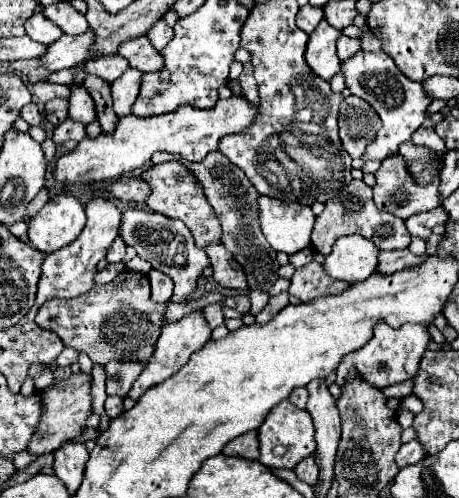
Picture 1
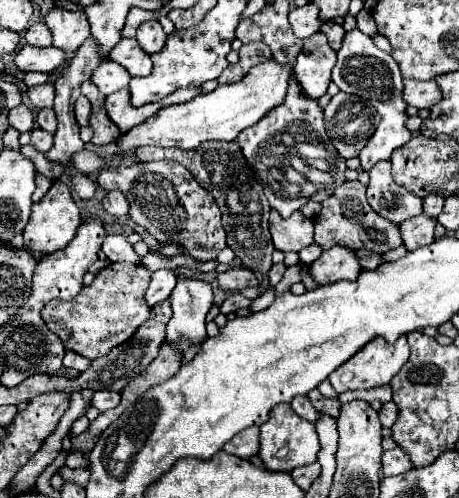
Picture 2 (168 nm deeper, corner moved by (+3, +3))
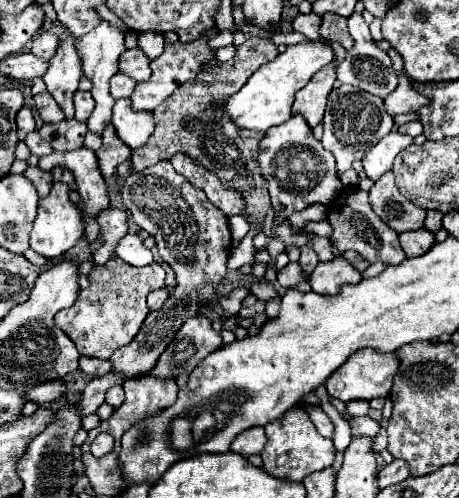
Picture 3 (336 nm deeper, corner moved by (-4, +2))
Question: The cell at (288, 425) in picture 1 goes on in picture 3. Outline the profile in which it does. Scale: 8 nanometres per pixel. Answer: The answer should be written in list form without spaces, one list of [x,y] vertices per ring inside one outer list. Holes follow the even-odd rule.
[[[290,408],[282,414],[282,418],[270,422],[264,426],[268,442],[262,450],[262,470],[266,470],[270,476],[290,482],[302,482],[308,474],[324,470],[332,466],[334,462],[334,444],[332,440],[318,434],[316,426],[308,418],[304,408]]]

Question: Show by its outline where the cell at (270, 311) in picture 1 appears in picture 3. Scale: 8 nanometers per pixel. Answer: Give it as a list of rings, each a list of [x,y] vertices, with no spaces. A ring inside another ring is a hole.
[[[308,240],[306,244],[304,244],[304,248],[302,248],[302,256],[300,256],[300,266],[304,268],[304,272],[312,272],[316,266],[318,266],[318,256],[316,256],[316,252],[312,250],[312,242]]]

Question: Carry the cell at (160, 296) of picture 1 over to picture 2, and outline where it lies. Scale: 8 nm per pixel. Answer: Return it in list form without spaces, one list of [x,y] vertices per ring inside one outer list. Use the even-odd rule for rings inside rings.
[[[161,269],[161,271],[155,271],[151,275],[151,283],[149,283],[149,289],[145,293],[145,301],[149,303],[149,307],[165,301],[169,297],[169,293],[173,291],[177,279],[173,275],[173,271],[169,269]]]

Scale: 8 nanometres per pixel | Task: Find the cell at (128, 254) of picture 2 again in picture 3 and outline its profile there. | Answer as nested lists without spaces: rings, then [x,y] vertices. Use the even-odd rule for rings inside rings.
[[[132,232],[126,234],[126,236],[120,240],[120,244],[118,244],[118,248],[116,248],[116,254],[118,254],[124,262],[128,262],[128,264],[132,264],[132,266],[146,266],[146,264],[152,264],[152,262],[154,262],[152,252],[144,246],[140,234],[132,234]]]

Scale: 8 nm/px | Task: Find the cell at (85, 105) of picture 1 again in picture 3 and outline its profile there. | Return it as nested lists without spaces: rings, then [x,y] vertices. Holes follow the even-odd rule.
[[[76,90],[74,94],[74,106],[76,106],[76,120],[84,122],[84,118],[88,118],[94,110],[94,98],[90,92],[82,92],[82,90]]]

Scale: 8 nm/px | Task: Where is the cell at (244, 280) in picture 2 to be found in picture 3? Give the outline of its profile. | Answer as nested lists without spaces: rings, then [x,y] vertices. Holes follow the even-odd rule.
[[[254,282],[252,284],[252,288],[250,288],[250,292],[258,298],[258,300],[262,300],[262,302],[268,302],[270,298],[276,298],[278,296],[278,292],[276,292],[276,288],[268,282]]]

